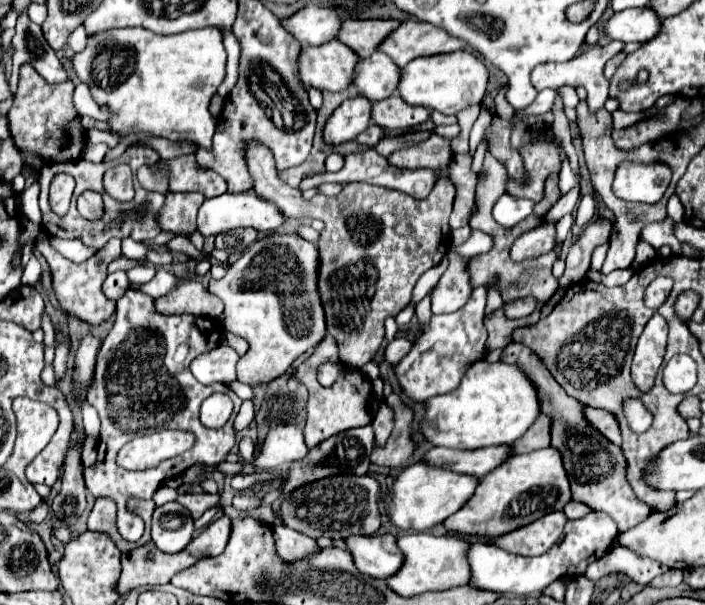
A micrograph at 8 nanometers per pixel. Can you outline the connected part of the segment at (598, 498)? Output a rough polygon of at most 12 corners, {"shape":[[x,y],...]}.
{"shape":[[520,343],[518,363],[552,417],[572,499],[608,513],[618,533],[652,509],[626,479],[626,461],[586,421],[542,361]]}

